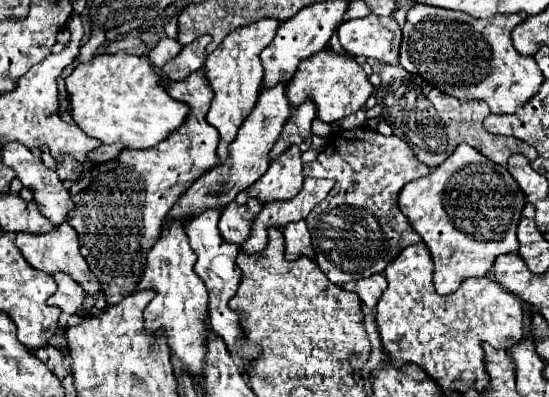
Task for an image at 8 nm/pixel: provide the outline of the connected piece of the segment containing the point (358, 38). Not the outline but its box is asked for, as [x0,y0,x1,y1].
[338,16,402,66]

